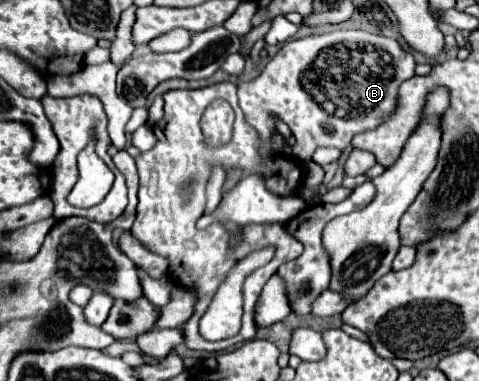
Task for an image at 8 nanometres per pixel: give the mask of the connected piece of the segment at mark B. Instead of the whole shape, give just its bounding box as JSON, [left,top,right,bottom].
[238,31,414,161]

